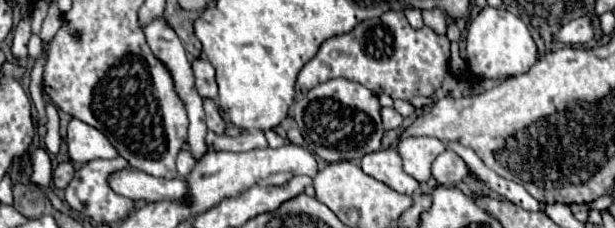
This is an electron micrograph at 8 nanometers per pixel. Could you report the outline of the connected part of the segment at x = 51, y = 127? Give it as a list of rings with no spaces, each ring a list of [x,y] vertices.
[[[53,103],[45,105],[47,111],[47,137],[45,137],[45,149],[53,155],[57,155],[59,145],[61,145],[61,137],[59,137],[59,115],[57,115],[57,107]]]

